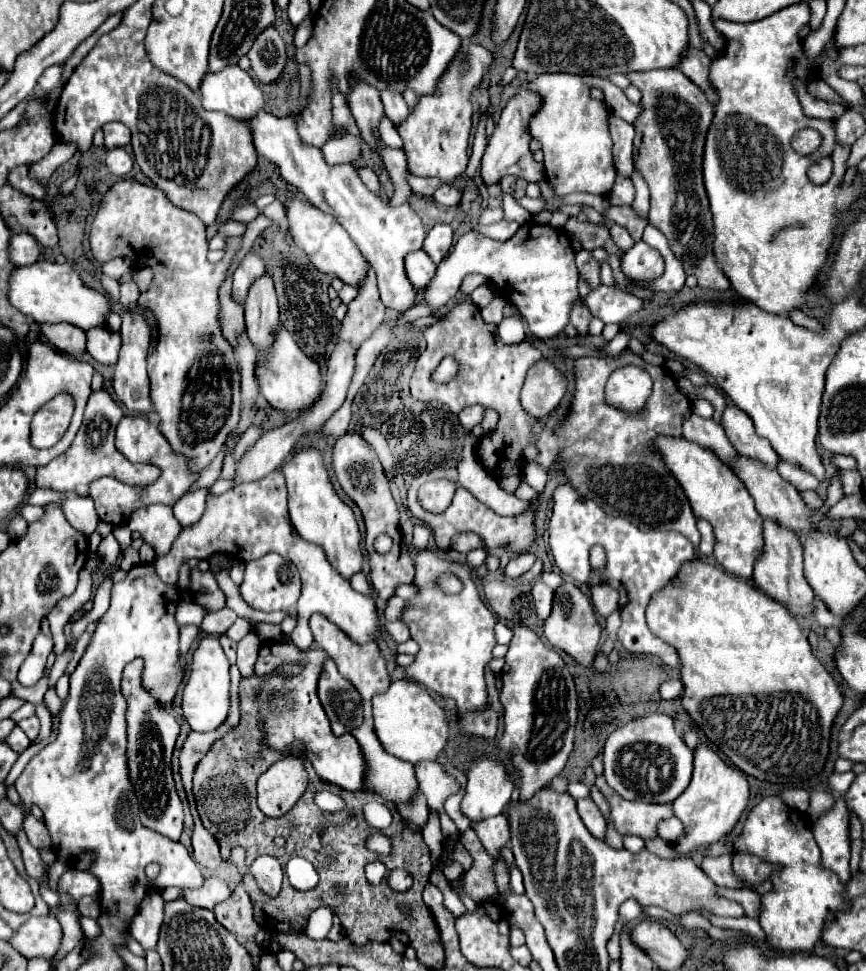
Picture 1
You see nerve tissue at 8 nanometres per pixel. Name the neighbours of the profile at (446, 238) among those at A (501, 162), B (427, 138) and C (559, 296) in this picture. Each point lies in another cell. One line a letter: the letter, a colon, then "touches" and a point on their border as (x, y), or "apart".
A: apart
B: apart
C: touches (449, 251)

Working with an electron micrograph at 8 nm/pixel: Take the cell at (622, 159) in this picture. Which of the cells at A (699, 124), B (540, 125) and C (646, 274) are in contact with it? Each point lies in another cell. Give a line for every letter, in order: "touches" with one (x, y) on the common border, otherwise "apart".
A: touches (633, 146)
B: touches (612, 144)
C: apart

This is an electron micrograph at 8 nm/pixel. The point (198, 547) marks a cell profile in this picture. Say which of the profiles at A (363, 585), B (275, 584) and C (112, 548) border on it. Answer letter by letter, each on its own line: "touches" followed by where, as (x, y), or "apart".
A: touches (357, 590)
B: touches (294, 566)
C: apart

